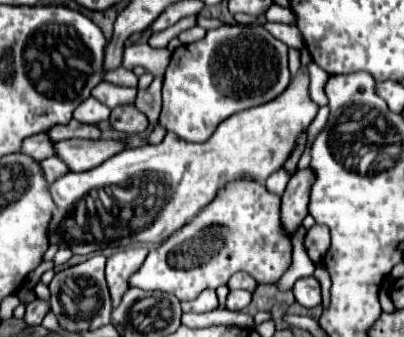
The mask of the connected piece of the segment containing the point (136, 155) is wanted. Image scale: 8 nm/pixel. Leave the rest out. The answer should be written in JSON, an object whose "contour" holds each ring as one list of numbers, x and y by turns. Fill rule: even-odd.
{"contour":[[306,48,300,54,300,72,274,102,226,118,206,142,186,142,174,132,168,132,160,144,126,148,88,172,68,172,52,182,50,196,56,208,48,226,50,246,68,248,72,254,86,256,110,246,124,248,136,242,158,244,192,222,226,184,242,178,266,182,272,172,282,168,300,132,310,126,318,112,318,106,308,96,306,66,312,58],[144,176,150,176,150,204,142,196,142,188,134,184,134,178],[116,186,118,190,126,190,126,202,114,196,112,190]]}

